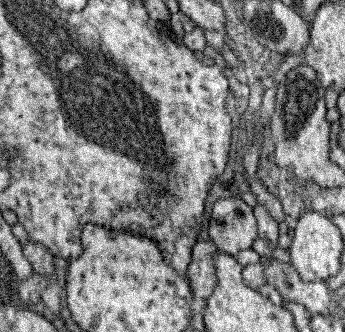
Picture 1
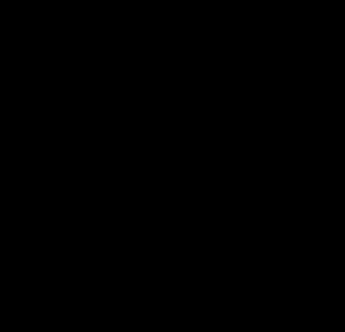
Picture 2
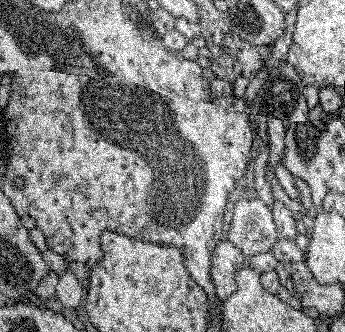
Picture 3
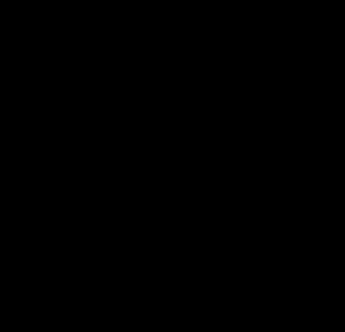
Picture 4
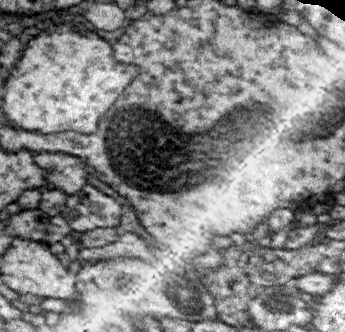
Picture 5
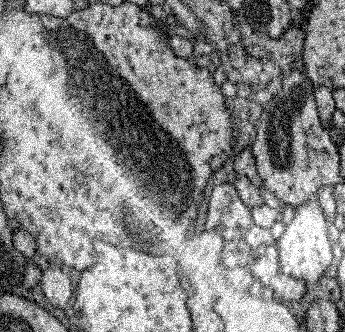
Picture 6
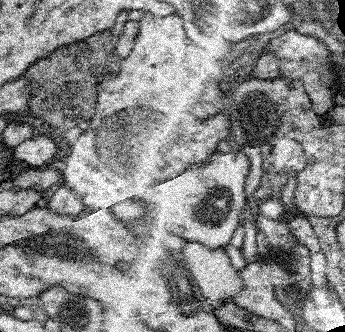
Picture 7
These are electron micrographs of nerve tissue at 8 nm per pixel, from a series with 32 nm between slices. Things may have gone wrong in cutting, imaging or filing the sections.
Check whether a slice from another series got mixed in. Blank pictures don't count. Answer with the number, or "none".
7

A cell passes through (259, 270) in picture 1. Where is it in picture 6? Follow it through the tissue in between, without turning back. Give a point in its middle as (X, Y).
(240, 277)

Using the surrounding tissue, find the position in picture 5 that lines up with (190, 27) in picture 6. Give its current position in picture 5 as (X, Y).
(294, 232)

